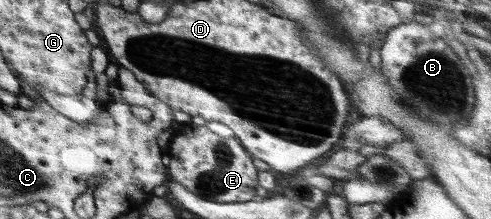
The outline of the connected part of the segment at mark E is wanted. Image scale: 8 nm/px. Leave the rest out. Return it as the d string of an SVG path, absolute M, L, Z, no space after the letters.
M189 123L172 137L169 149L170 170L173 181L185 186L192 194L213 202L245 202L255 196L257 168L251 154L235 137L223 138L205 126Z

